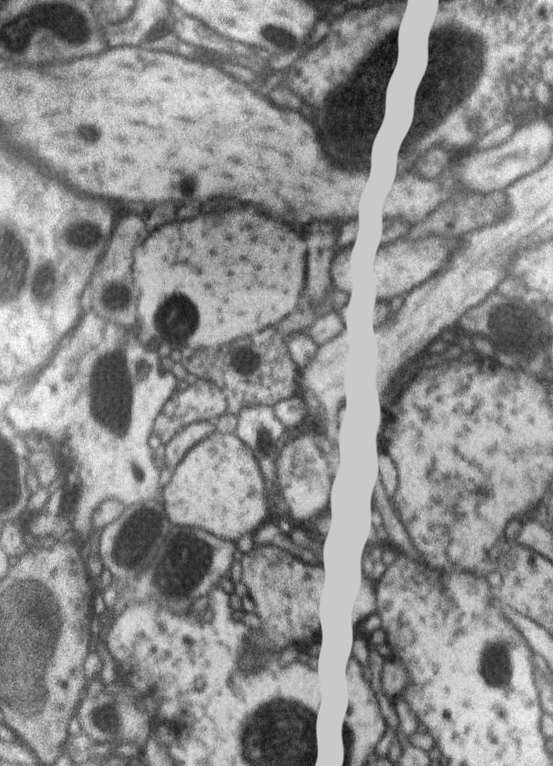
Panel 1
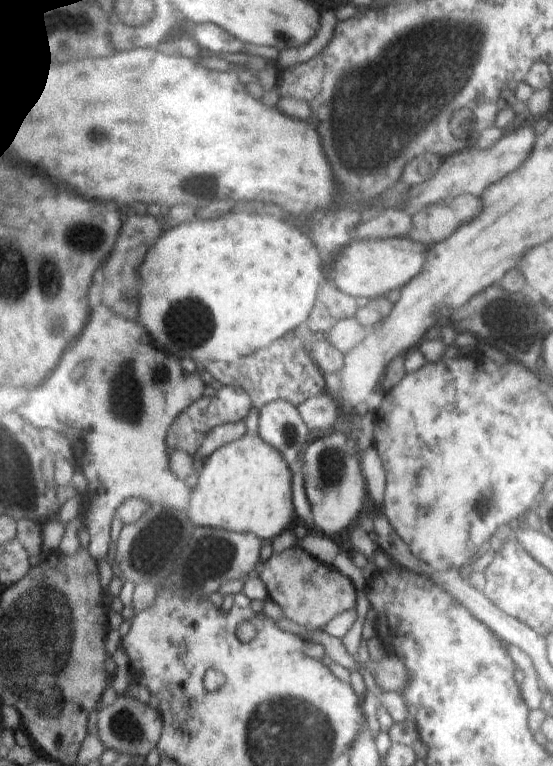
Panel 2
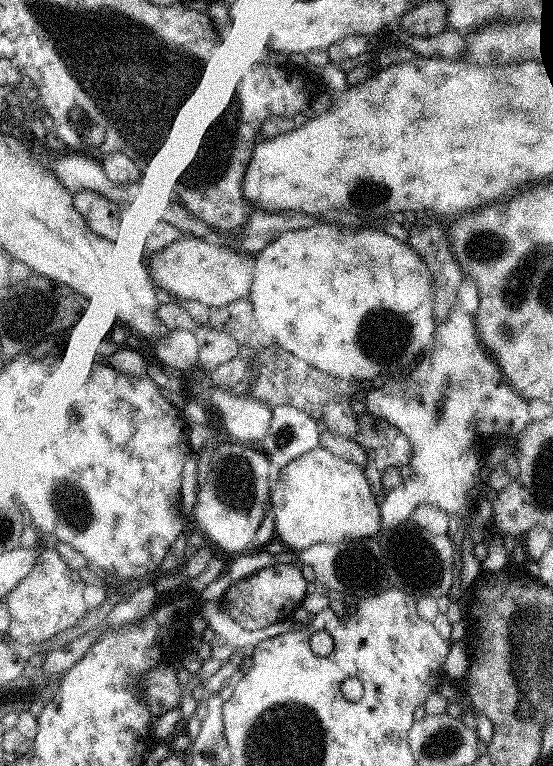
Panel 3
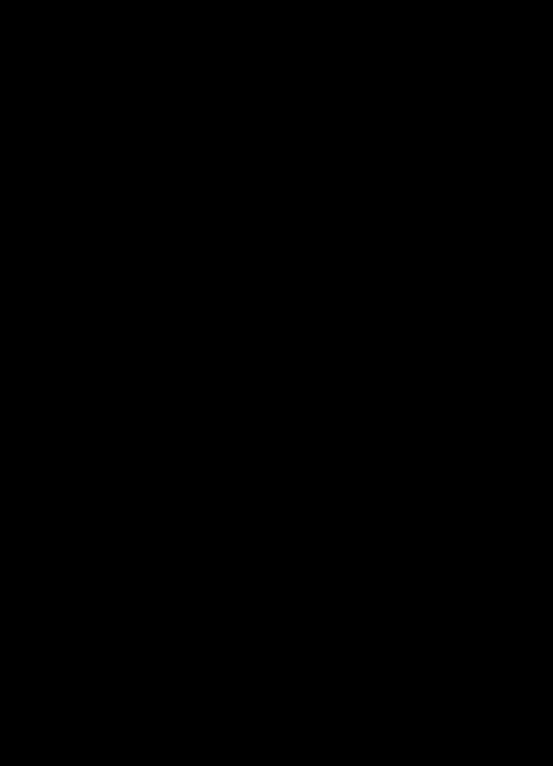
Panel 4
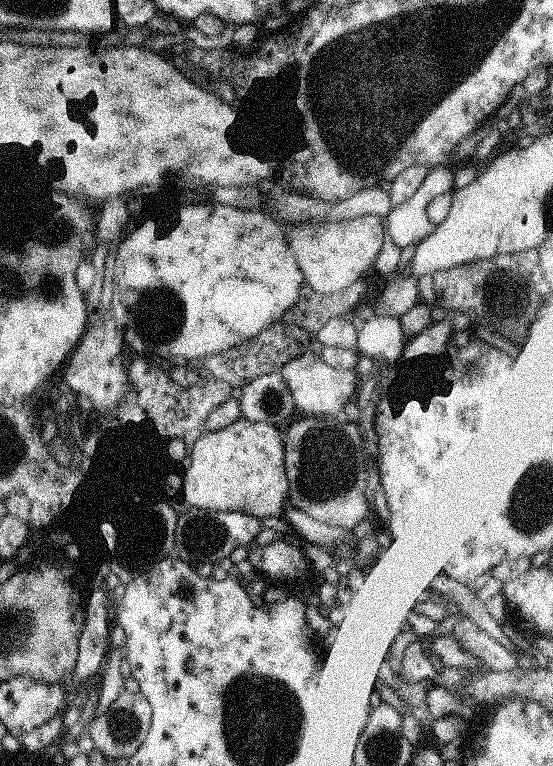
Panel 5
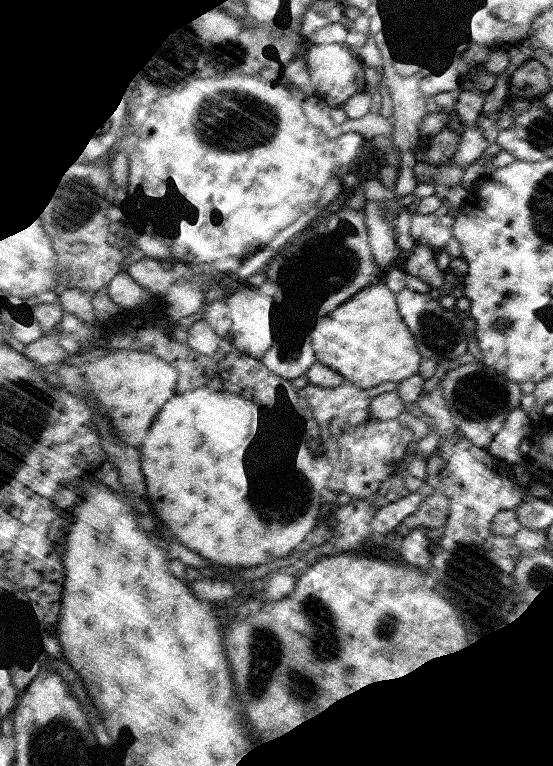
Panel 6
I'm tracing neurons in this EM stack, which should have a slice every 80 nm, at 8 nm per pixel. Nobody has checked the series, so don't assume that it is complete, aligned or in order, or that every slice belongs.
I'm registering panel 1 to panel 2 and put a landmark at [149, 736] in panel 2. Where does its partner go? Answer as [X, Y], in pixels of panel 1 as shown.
[139, 734]

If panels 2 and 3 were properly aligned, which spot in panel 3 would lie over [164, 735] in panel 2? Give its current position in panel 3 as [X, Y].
[408, 747]

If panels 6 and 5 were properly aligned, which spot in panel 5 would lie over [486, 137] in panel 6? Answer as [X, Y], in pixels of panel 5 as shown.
[401, 700]

